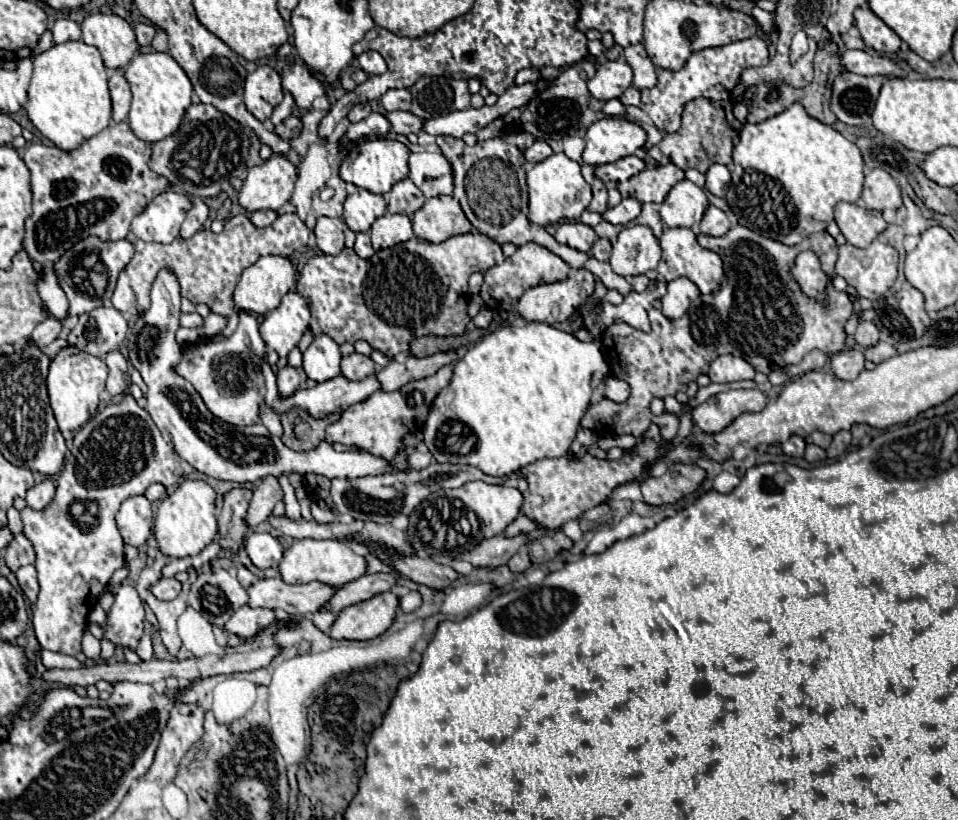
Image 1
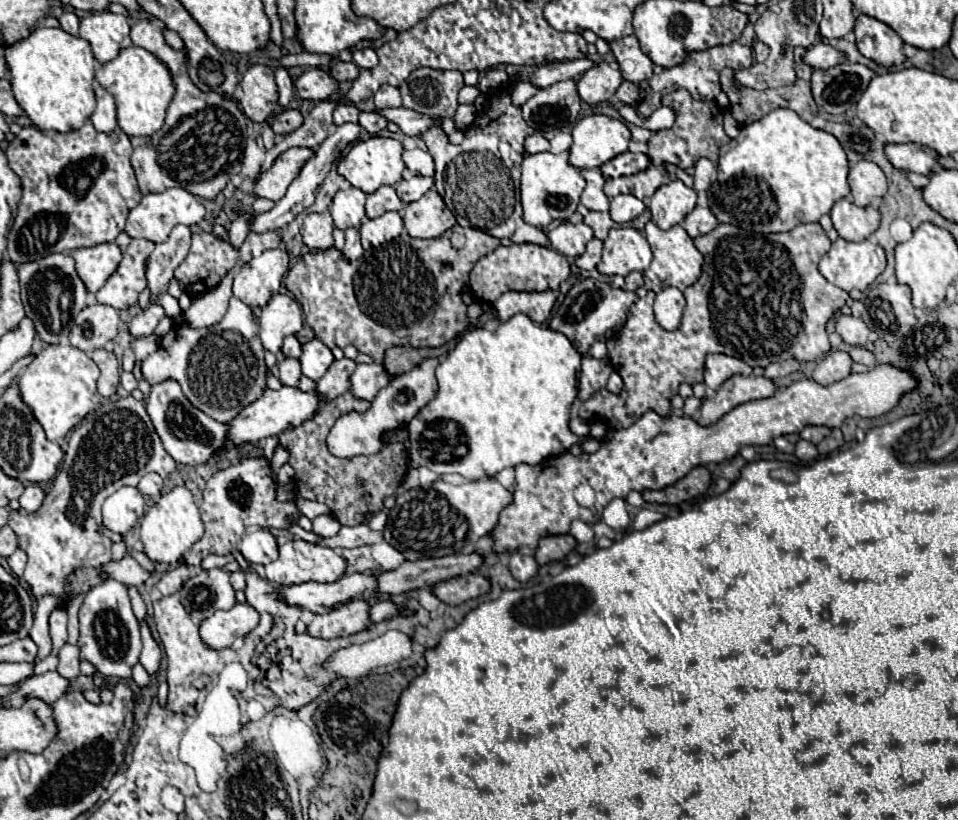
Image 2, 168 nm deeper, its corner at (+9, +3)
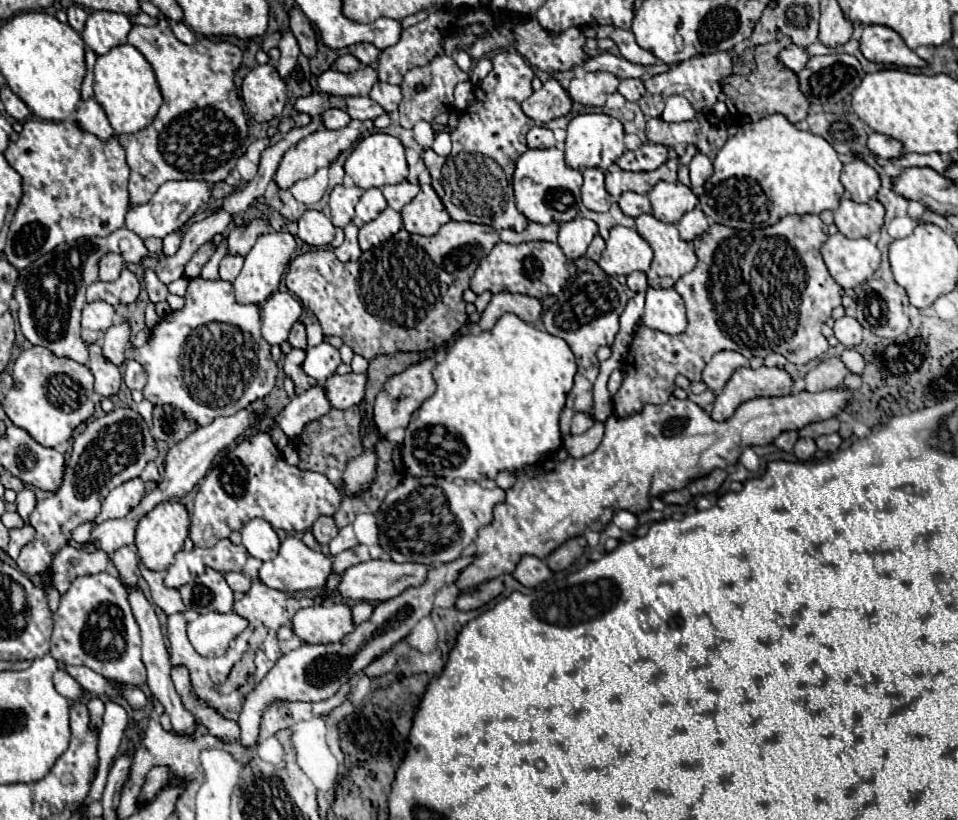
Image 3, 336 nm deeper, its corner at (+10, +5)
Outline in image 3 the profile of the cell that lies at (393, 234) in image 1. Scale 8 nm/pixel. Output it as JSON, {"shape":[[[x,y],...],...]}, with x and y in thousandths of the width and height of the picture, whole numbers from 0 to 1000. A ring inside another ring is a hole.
{"shape":[[[404,252],[394,267],[381,272],[375,279],[375,301],[377,301],[377,306],[383,306],[383,304],[396,299],[398,294],[410,289],[419,277],[421,277],[419,260]]]}

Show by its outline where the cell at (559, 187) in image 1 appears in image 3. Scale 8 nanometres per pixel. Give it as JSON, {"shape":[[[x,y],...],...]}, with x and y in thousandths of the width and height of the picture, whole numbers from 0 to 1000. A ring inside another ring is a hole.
{"shape":[[[579,179],[550,182],[538,199],[538,211],[535,211],[538,248],[540,255],[552,270],[573,274],[577,270],[588,272],[600,267],[604,262],[604,250],[606,250],[606,226],[609,226],[606,209],[592,204],[588,184]]]}

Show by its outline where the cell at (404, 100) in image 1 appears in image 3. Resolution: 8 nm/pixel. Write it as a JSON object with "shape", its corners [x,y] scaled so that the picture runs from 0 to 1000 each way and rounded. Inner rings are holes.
{"shape":[[[396,99],[396,101],[389,104],[385,118],[389,123],[394,123],[402,133],[402,138],[408,140],[408,138],[414,135],[414,130],[419,126],[419,109],[416,109],[416,104],[408,104],[408,101]]]}

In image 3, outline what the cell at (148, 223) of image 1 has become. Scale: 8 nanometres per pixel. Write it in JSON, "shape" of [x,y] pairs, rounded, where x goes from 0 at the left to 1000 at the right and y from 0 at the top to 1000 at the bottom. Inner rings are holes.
{"shape":[[[174,221],[172,226],[166,228],[166,233],[160,238],[160,243],[151,250],[143,250],[137,252],[133,265],[130,265],[130,277],[137,279],[139,284],[143,284],[147,291],[156,291],[156,289],[166,289],[170,291],[172,287],[185,282],[189,274],[193,274],[197,270],[197,265],[201,265],[212,250],[216,250],[220,240],[220,226],[216,221]]]}

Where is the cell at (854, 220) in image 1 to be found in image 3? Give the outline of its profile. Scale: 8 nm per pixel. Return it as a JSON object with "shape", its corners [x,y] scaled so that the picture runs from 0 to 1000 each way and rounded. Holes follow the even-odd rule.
{"shape":[[[880,240],[876,255],[872,257],[872,274],[884,291],[899,291],[907,289],[911,282],[918,282],[922,274],[922,265],[924,255],[915,243],[899,250]]]}

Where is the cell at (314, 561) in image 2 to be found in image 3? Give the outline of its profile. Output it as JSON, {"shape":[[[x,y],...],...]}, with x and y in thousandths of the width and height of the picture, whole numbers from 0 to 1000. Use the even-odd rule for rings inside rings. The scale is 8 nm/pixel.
{"shape":[[[300,655],[293,662],[293,670],[289,674],[287,682],[277,684],[270,694],[270,706],[289,721],[297,721],[297,723],[308,723],[308,721],[320,721],[320,718],[329,718],[329,716],[337,716],[341,709],[341,701],[346,699],[346,682],[333,672],[323,670],[312,655]]]}

